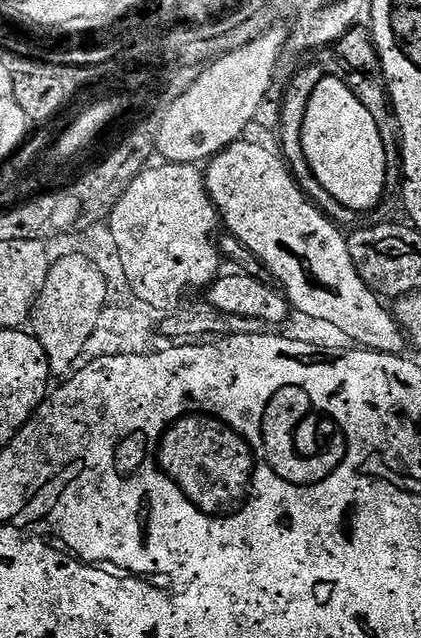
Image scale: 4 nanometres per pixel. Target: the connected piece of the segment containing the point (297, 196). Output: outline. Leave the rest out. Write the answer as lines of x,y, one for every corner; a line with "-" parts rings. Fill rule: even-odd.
241,139
233,141
221,153
211,158
206,165
208,194
216,204
219,220
277,277
279,288
288,298
289,306
316,321
325,317
350,317
353,311
366,315
369,311
374,316
380,312
379,300
366,291
348,293
347,280
354,275
348,238
320,209
315,209
308,202
309,194
298,186
292,170
279,152
271,153
264,145
255,145
252,141
-
276,237
304,237
304,249
288,249
284,241
276,242
-
340,300
345,305
340,309

